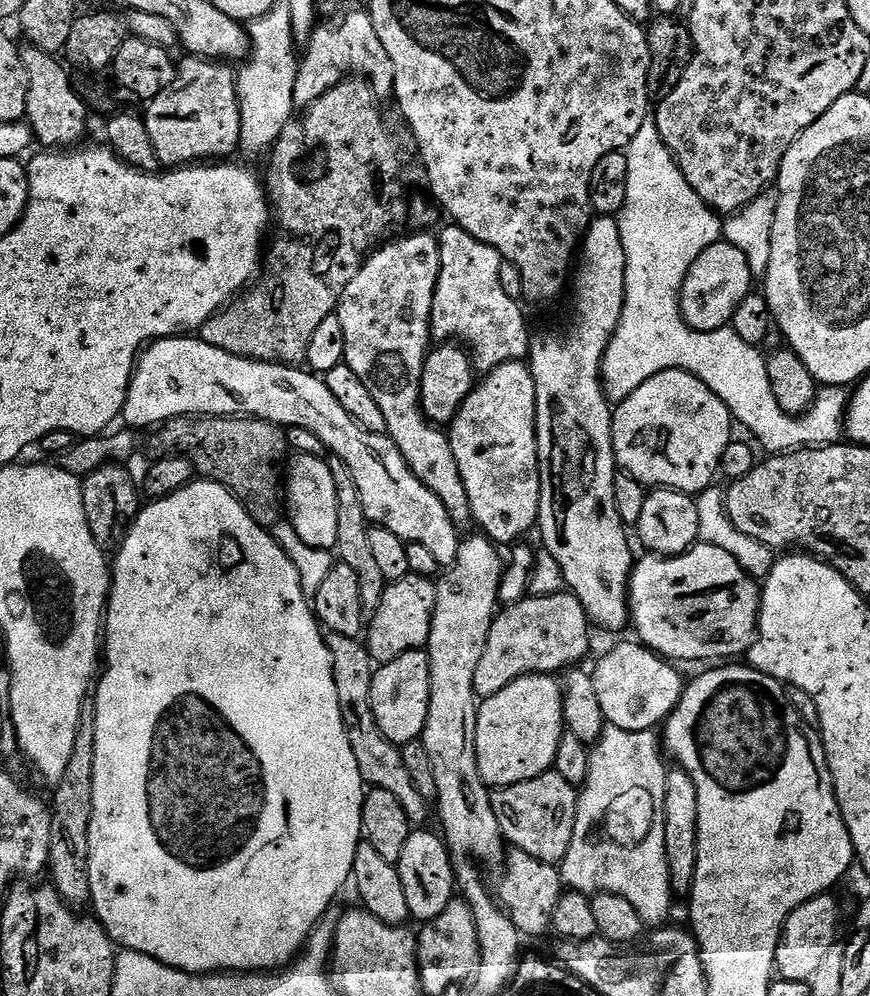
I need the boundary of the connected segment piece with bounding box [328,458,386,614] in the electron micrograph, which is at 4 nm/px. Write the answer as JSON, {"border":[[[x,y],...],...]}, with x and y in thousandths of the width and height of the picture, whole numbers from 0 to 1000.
{"border":[[[382,460],[377,462],[377,467],[379,476],[384,476],[384,496],[389,496],[389,540],[384,554],[390,565],[407,571],[407,576],[411,580],[411,589],[416,595],[416,608],[420,615],[426,616],[434,612],[434,604],[439,604],[444,584],[439,580],[439,571],[428,559],[429,554],[423,535],[425,527],[421,520],[421,512],[416,512],[416,496],[411,496],[407,476],[402,476],[402,468],[399,464]]]}

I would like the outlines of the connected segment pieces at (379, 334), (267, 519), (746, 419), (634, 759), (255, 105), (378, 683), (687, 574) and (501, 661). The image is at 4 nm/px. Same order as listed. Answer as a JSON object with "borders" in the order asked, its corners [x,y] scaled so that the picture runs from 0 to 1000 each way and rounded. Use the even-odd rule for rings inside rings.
{"borders":[[[[487,231],[477,235],[479,237],[464,237],[452,245],[443,244],[433,248],[420,261],[411,275],[407,275],[402,287],[398,287],[384,316],[389,323],[393,323],[393,336],[398,339],[395,364],[407,371],[407,376],[411,376],[421,392],[425,392],[430,404],[434,404],[444,420],[446,441],[455,445],[476,480],[480,480],[480,484],[485,484],[485,488],[490,488],[490,492],[494,492],[494,496],[499,496],[499,500],[513,508],[513,516],[517,516],[526,528],[533,528],[533,525],[543,522],[540,496],[536,496],[531,472],[526,472],[526,463],[522,461],[516,435],[509,429],[493,426],[487,413],[483,411],[485,369],[494,352],[499,291],[506,274],[506,243],[500,236]]],[[[205,418],[180,429],[175,436],[170,446],[175,462],[213,458],[225,470],[226,479],[245,482],[274,499],[276,507],[297,528],[310,532],[321,522],[328,521],[329,467],[333,462],[333,451],[330,433],[321,426],[293,420]]],[[[753,119],[738,122],[738,131],[729,135],[720,150],[724,179],[720,183],[720,203],[713,212],[713,234],[715,235],[715,251],[720,251],[720,295],[715,319],[710,323],[708,333],[699,344],[694,362],[690,368],[690,381],[694,387],[694,396],[705,407],[713,406],[738,384],[752,380],[752,376],[764,373],[771,369],[785,369],[787,373],[798,376],[839,412],[843,423],[857,433],[864,434],[863,441],[879,450],[879,455],[895,456],[921,450],[945,450],[948,446],[960,446],[967,441],[972,430],[972,411],[977,401],[976,395],[966,388],[947,388],[938,395],[937,404],[921,418],[903,416],[894,408],[890,400],[890,392],[885,392],[885,380],[878,370],[880,357],[868,345],[853,343],[848,335],[844,335],[840,327],[826,329],[820,333],[803,333],[786,322],[782,314],[782,292],[786,286],[789,275],[798,263],[802,263],[802,255],[816,247],[829,244],[829,218],[798,195],[798,187],[789,183],[784,171],[778,167],[772,152],[761,143],[761,135],[756,135]]],[[[702,729],[695,730],[694,736],[690,738],[683,750],[679,752],[680,760],[678,761],[678,777],[674,777],[674,785],[671,790],[666,792],[664,802],[662,804],[662,824],[660,825],[660,837],[655,845],[655,853],[651,853],[651,861],[641,868],[644,872],[645,885],[656,895],[669,896],[672,898],[689,898],[700,896],[701,898],[710,898],[715,902],[720,902],[720,906],[724,906],[724,910],[729,910],[729,914],[733,914],[733,922],[743,930],[759,930],[764,927],[763,924],[772,916],[772,904],[775,905],[775,897],[772,895],[772,887],[770,886],[770,878],[766,869],[766,829],[763,828],[763,806],[766,805],[766,777],[768,771],[764,756],[761,754],[761,743],[753,734],[734,735],[733,733],[710,733]]],[[[318,2],[301,18],[289,21],[283,28],[287,51],[271,72],[271,97],[278,118],[275,152],[311,154],[320,143],[324,131],[338,119],[338,82],[345,69],[343,63],[341,41],[336,39],[336,23],[333,22],[333,6],[330,2]]],[[[491,654],[468,655],[453,661],[453,665],[436,668],[428,677],[425,705],[434,733],[439,733],[446,744],[463,749],[483,743],[494,709],[494,665]]],[[[808,544],[801,545],[791,551],[783,558],[756,558],[753,556],[740,556],[740,559],[730,563],[726,572],[726,582],[722,586],[722,608],[724,611],[724,627],[733,638],[734,646],[746,651],[748,655],[755,659],[769,664],[782,665],[777,663],[818,663],[814,665],[823,665],[826,659],[837,659],[832,661],[851,661],[859,656],[861,649],[866,643],[870,642],[869,626],[874,619],[874,591],[875,587],[870,585],[866,579],[861,578],[857,572],[853,572],[853,568],[848,568],[848,564],[839,556],[834,556],[834,552],[830,552],[820,546]]],[[[652,592],[636,598],[608,596],[593,606],[585,606],[571,613],[570,621],[563,629],[563,637],[559,641],[554,665],[549,665],[549,673],[545,673],[545,693],[548,700],[572,697],[572,693],[586,689],[586,685],[591,685],[597,679],[639,677],[643,676],[643,671],[653,673],[666,668],[662,666],[676,655],[676,631],[678,632],[678,623],[669,604],[664,604],[664,600]]]]}

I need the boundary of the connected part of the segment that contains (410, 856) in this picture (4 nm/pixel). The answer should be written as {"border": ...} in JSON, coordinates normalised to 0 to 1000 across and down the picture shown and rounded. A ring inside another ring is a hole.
{"border":[[[475,833],[471,841],[467,841],[467,850],[462,853],[462,861],[454,867],[462,882],[462,891],[467,897],[467,907],[471,910],[471,921],[475,925],[491,926],[503,922],[513,910],[525,899],[524,873],[520,866],[520,857],[514,847],[505,838],[492,833]]]}

